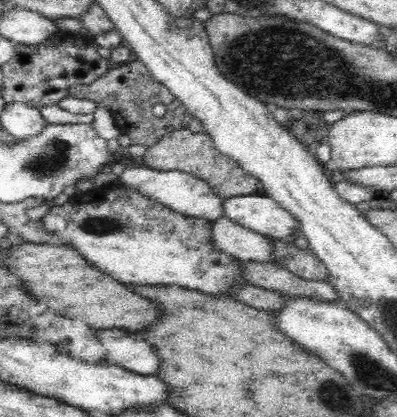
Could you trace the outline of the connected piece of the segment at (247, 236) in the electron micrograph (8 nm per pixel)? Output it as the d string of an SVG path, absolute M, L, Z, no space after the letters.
M227 217L215 218L211 223L211 243L219 251L238 260L267 262L271 260L271 243L262 234L255 233Z

